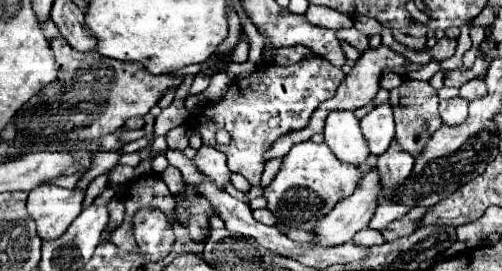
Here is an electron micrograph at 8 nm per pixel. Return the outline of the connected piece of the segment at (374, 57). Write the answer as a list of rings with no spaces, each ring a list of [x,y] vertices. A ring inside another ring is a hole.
[[[379,45],[377,49],[367,49],[367,51],[357,59],[355,67],[353,67],[351,73],[345,77],[345,81],[339,85],[335,97],[323,101],[323,103],[315,109],[315,115],[311,117],[311,127],[307,127],[307,131],[295,131],[295,135],[285,135],[283,139],[279,139],[279,143],[275,143],[275,147],[271,147],[271,155],[267,155],[267,159],[283,157],[283,155],[289,153],[289,149],[291,149],[295,143],[301,143],[301,141],[311,139],[313,133],[321,133],[321,131],[323,131],[325,117],[329,115],[329,111],[335,111],[335,109],[351,109],[351,111],[355,111],[355,109],[359,109],[359,107],[363,107],[363,105],[369,105],[371,99],[375,97],[377,89],[379,89],[381,73],[385,73],[387,69],[389,69],[389,71],[397,71],[397,69],[409,69],[409,67],[413,67],[413,63],[411,63],[405,55],[393,51],[393,49],[387,47],[387,45]]]

